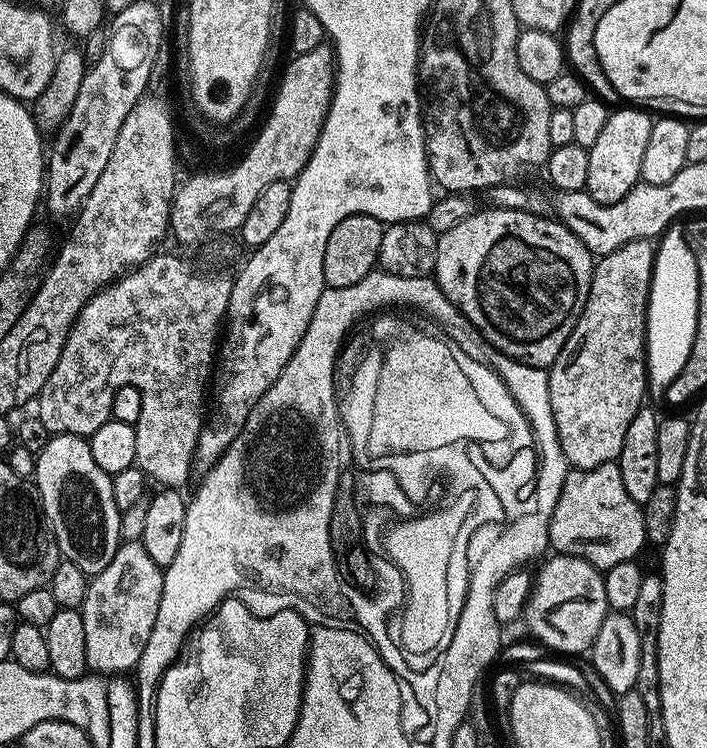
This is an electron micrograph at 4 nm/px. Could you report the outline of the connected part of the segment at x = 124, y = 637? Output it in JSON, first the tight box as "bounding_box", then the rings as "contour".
{"bounding_box":[106,540,164,674],"contour":[[[139,540],[126,542],[126,564],[122,564],[122,610],[118,610],[118,616],[122,612],[122,618],[118,618],[120,632],[112,632],[112,644],[108,644],[108,666],[106,674],[124,674],[135,669],[136,664],[142,658],[142,650],[146,650],[146,642],[150,642],[150,634],[154,630],[154,622],[158,619],[158,602],[162,602],[162,586],[164,585],[164,573],[154,558],[146,552],[146,546]]]}

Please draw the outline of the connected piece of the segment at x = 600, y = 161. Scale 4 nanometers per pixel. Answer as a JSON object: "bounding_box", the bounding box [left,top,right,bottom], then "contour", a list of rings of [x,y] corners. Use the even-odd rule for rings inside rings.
{"bounding_box":[586,106,653,204],"contour":[[[620,106],[617,110],[609,111],[606,127],[603,128],[602,134],[598,138],[598,142],[594,142],[594,146],[588,149],[588,157],[590,158],[590,178],[586,191],[594,198],[594,202],[599,204],[613,204],[622,198],[626,198],[626,194],[630,194],[630,190],[636,184],[641,183],[640,171],[642,170],[642,158],[646,151],[646,142],[650,142],[650,130],[652,129],[653,117],[648,117],[649,113],[640,106]]]}

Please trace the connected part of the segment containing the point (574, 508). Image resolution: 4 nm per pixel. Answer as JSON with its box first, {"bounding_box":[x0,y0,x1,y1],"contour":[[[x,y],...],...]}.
{"bounding_box":[548,463,646,570],"contour":[[[619,463],[572,468],[566,474],[550,522],[548,543],[559,555],[577,556],[601,570],[639,557],[640,547],[646,544],[643,510],[630,494],[626,494]]]}

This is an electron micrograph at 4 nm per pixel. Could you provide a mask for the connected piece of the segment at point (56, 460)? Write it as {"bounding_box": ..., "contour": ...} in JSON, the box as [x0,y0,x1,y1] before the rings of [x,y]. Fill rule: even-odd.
{"bounding_box":[34,435,122,578],"contour":[[[53,435],[37,455],[34,483],[61,557],[74,562],[90,578],[102,574],[122,543],[122,513],[114,502],[112,477],[94,462],[88,440],[83,436]]]}

